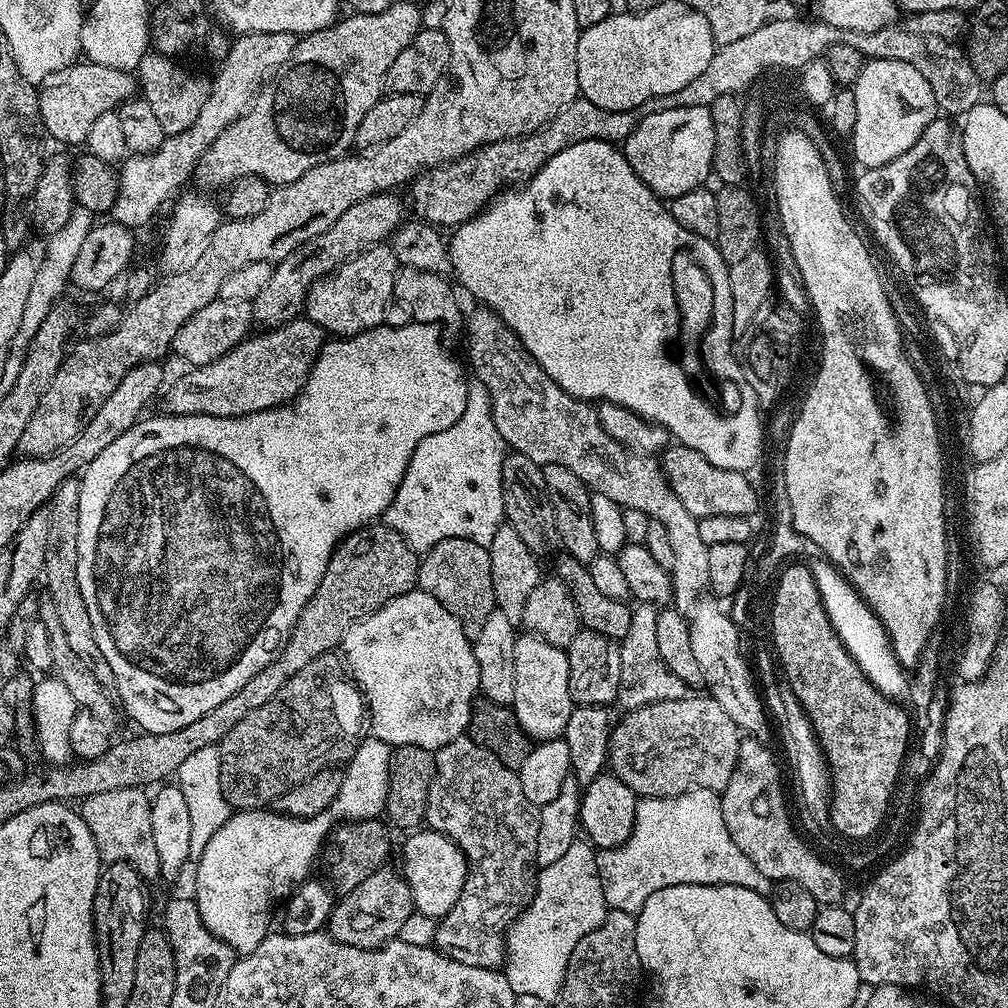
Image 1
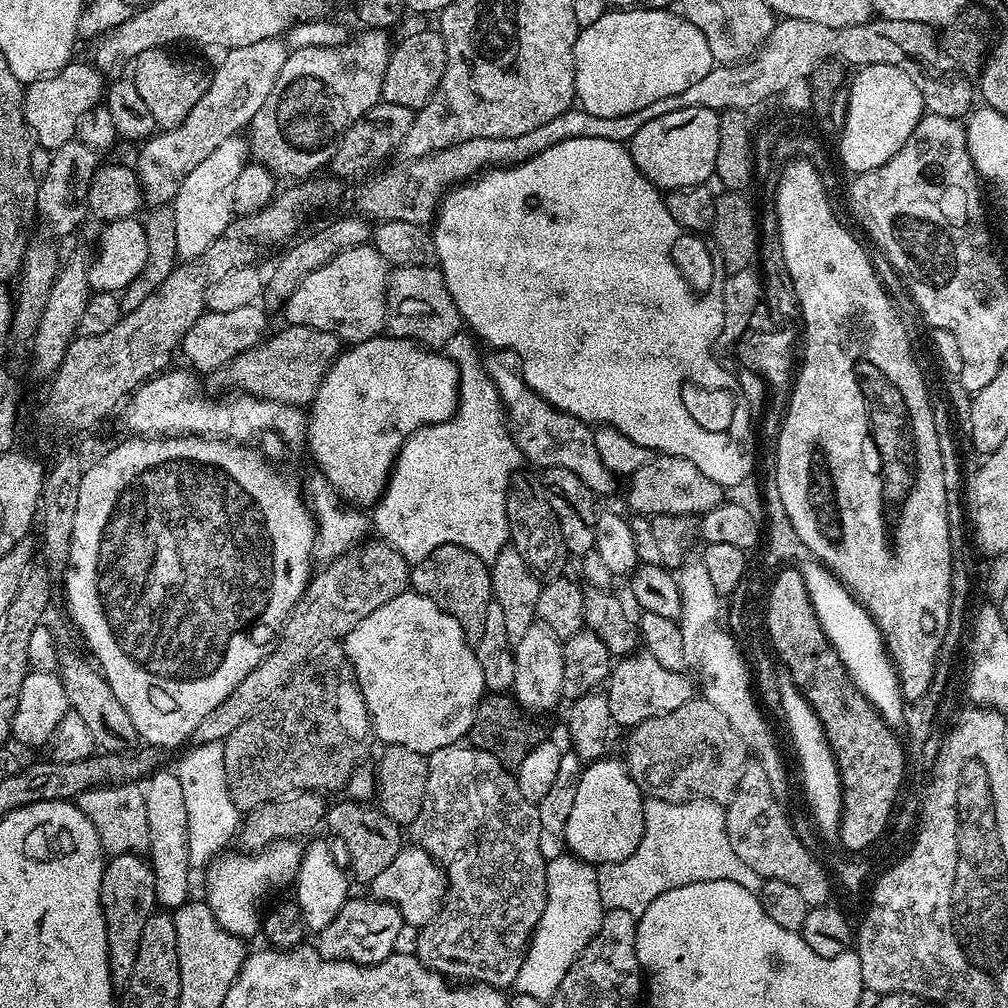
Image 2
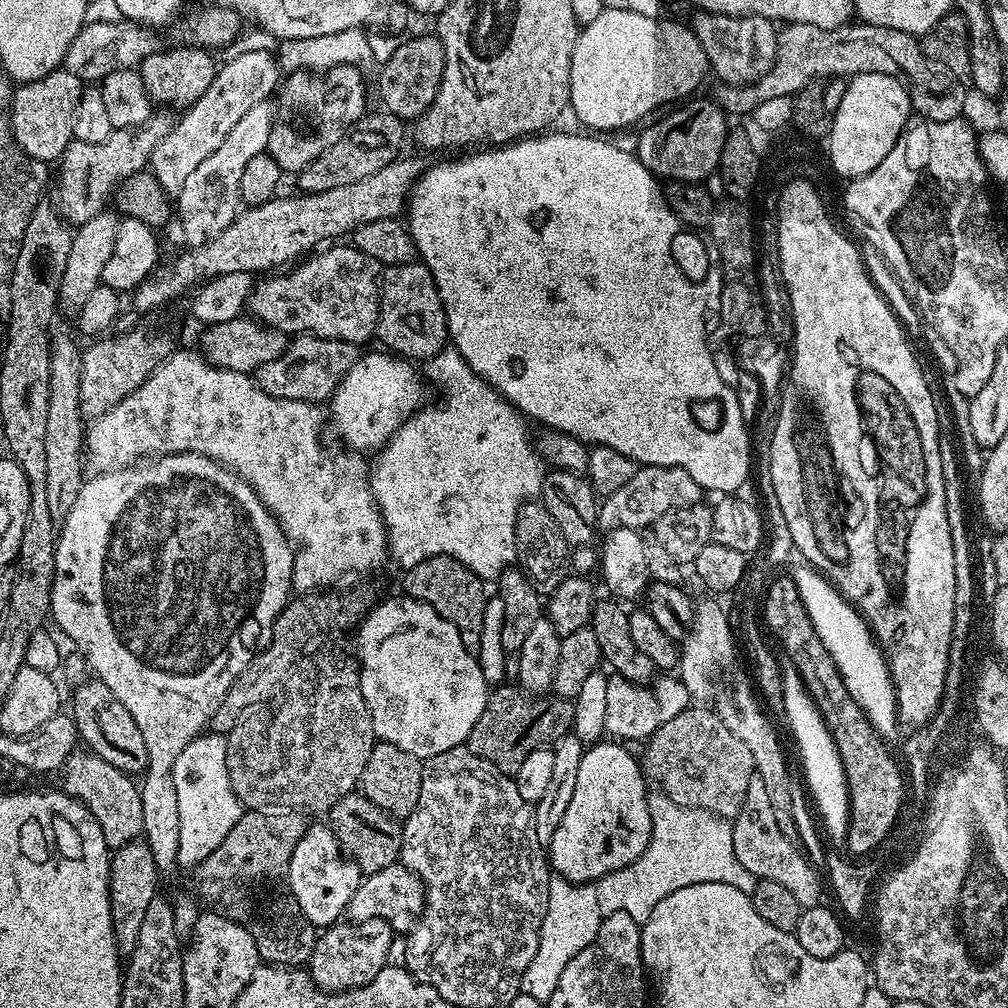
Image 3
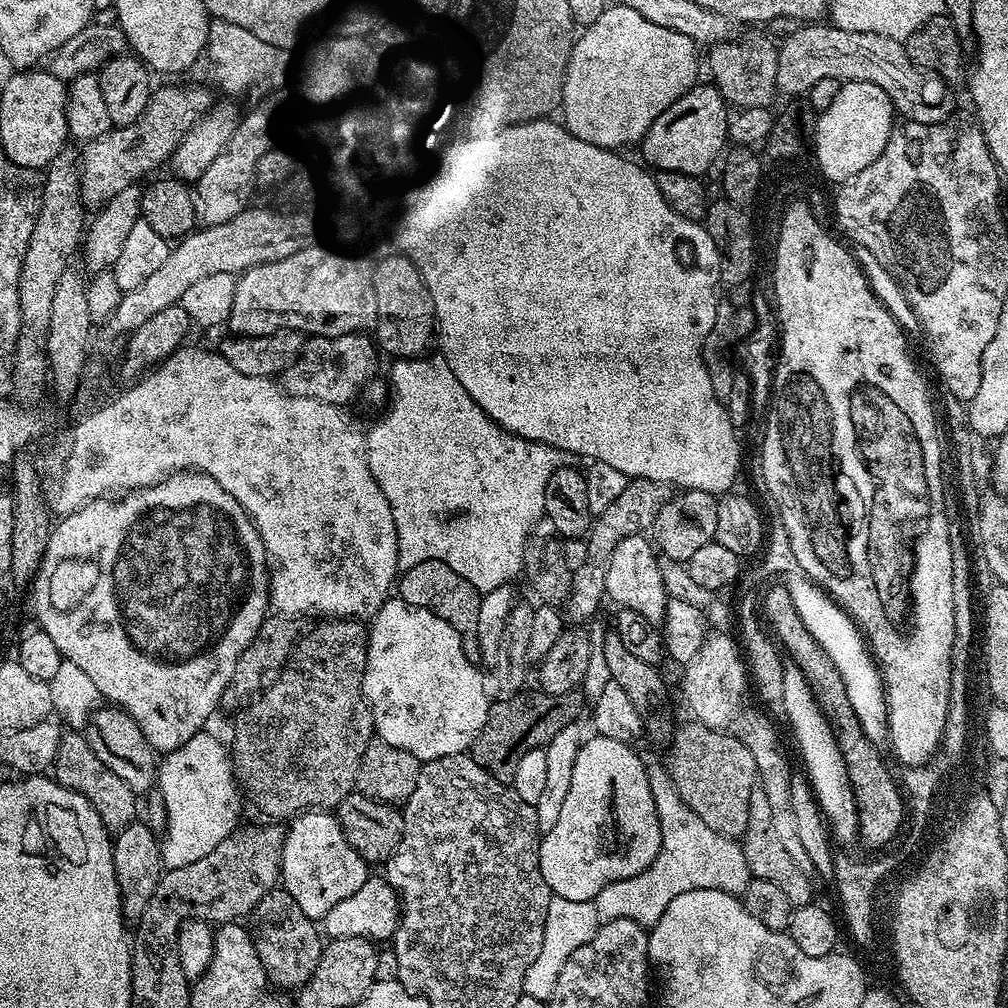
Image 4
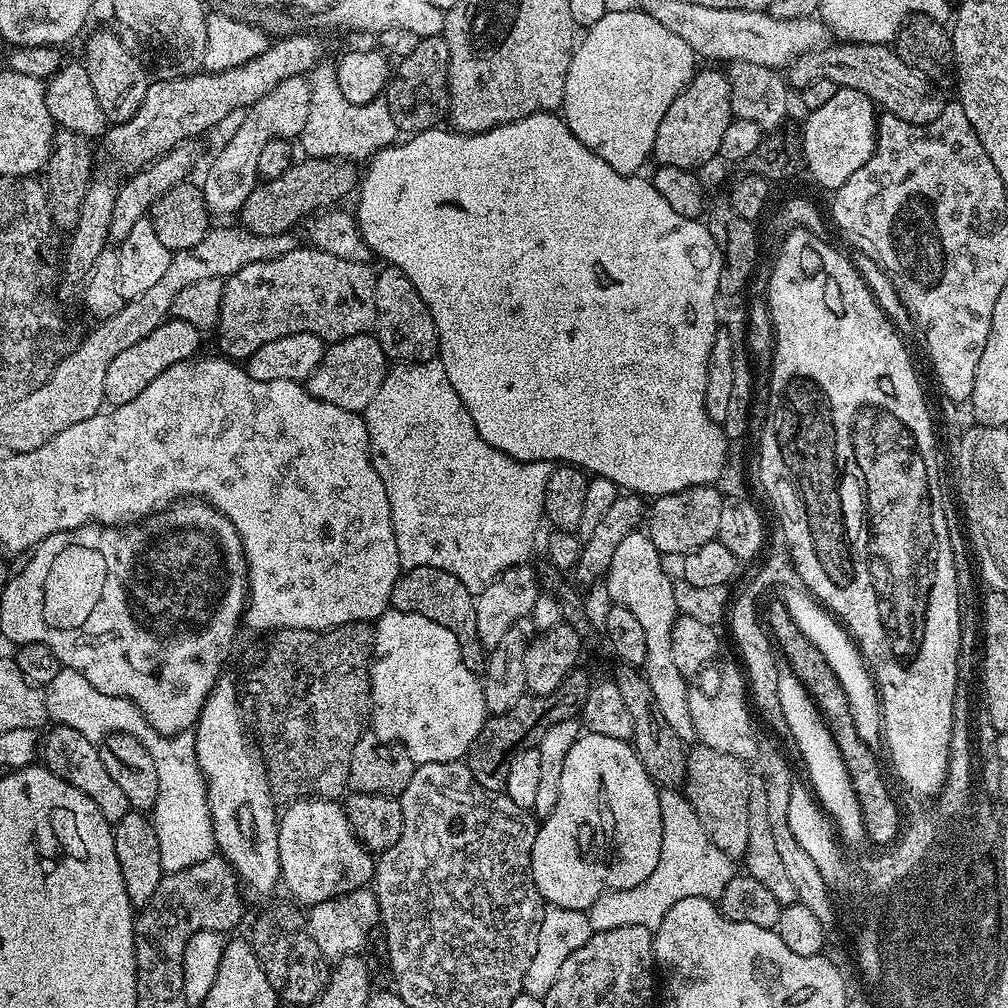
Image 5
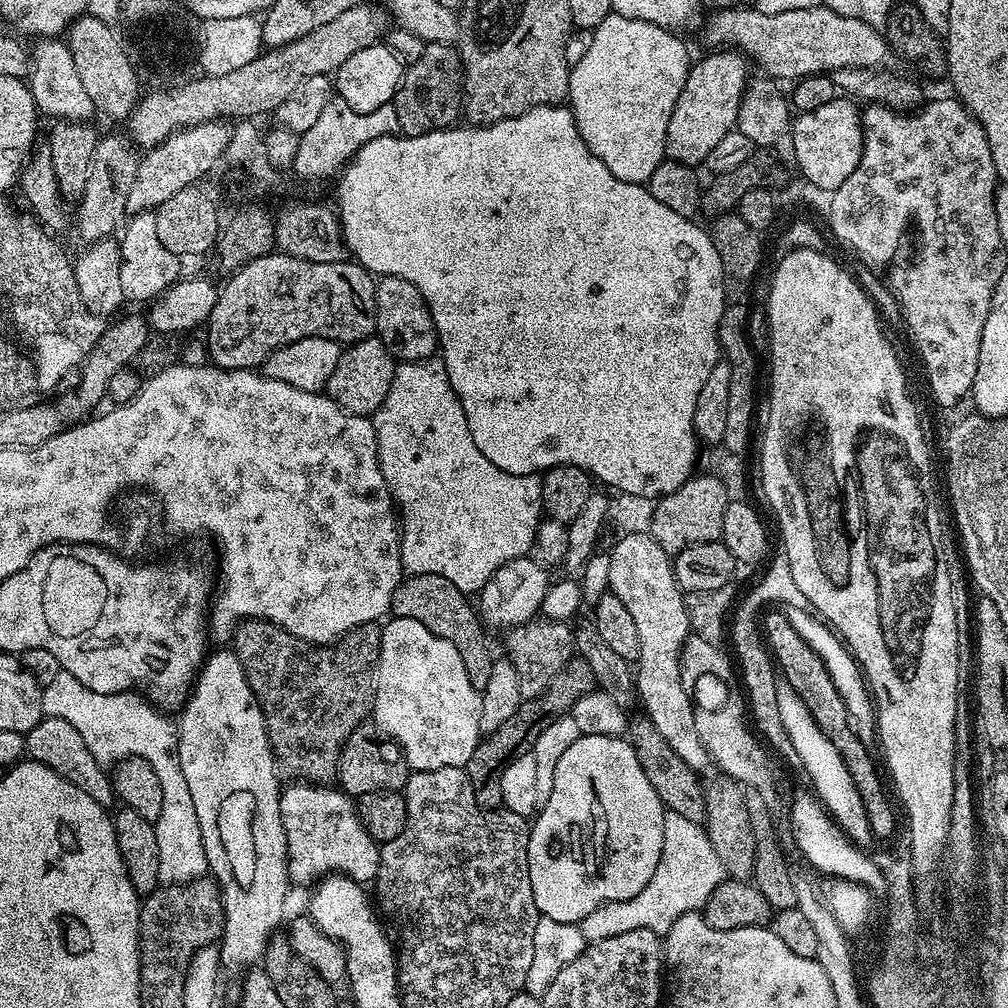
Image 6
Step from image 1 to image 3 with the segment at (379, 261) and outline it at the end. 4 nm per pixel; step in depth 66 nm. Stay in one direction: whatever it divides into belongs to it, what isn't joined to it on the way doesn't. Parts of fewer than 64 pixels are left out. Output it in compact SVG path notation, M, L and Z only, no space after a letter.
M336 246L301 259L288 277L272 274L261 279L264 281L255 285L248 298L247 311L265 328L276 328L279 332L321 336L357 346L373 339L380 317L381 265L355 246L332 247Z

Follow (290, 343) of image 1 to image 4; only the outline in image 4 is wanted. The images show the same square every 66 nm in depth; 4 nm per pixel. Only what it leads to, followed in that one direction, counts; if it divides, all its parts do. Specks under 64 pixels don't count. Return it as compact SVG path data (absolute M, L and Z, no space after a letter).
M351 332L345 336L313 336L305 343L300 357L285 372L280 373L278 383L291 396L314 398L318 402L348 406L359 392L363 393L367 389L370 381L375 377L372 375L376 372L376 352L378 353L377 345L373 337L368 334Z

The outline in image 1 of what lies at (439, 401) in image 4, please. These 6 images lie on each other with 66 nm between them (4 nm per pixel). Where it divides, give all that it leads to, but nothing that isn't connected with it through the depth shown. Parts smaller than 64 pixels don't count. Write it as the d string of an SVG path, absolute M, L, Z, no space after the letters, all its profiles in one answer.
M472 382L468 385L466 410L462 410L462 418L454 422L454 426L446 426L446 430L438 430L422 442L414 450L410 462L406 466L406 474L382 517L383 523L395 532L404 536L417 554L423 554L446 538L466 538L470 542L489 545L498 534L500 525L505 523L504 503L502 502L502 462L506 455L506 445L502 434L498 434L498 426L494 426L494 414L490 394L486 386Z

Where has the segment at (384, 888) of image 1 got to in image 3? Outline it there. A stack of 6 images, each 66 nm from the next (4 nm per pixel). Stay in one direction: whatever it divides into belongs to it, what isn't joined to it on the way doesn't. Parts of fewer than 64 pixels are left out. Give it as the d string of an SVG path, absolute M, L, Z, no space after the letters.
M362 920L359 922L337 922L321 931L316 938L316 945L312 951L310 961L310 975L312 983L321 992L349 992L351 988L361 988L371 982L373 978L389 963L388 955L392 952L392 928L384 920Z

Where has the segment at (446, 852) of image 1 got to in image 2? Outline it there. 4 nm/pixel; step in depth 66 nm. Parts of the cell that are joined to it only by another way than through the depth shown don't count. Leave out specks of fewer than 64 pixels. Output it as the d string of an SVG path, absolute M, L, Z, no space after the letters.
M419 846L401 847L400 853L370 882L371 895L377 901L393 904L400 911L405 925L423 926L431 922L440 913L440 905L444 902L446 877L439 864L432 856Z

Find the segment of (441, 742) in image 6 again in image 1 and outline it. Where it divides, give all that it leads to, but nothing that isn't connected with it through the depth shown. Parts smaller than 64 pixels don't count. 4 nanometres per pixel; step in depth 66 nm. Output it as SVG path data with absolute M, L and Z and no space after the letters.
M419 590L386 602L386 606L350 626L344 635L342 659L364 698L371 735L390 746L405 744L433 750L465 735L480 690L478 662L474 658L472 645L473 641L456 622L454 614L450 614L442 602Z

